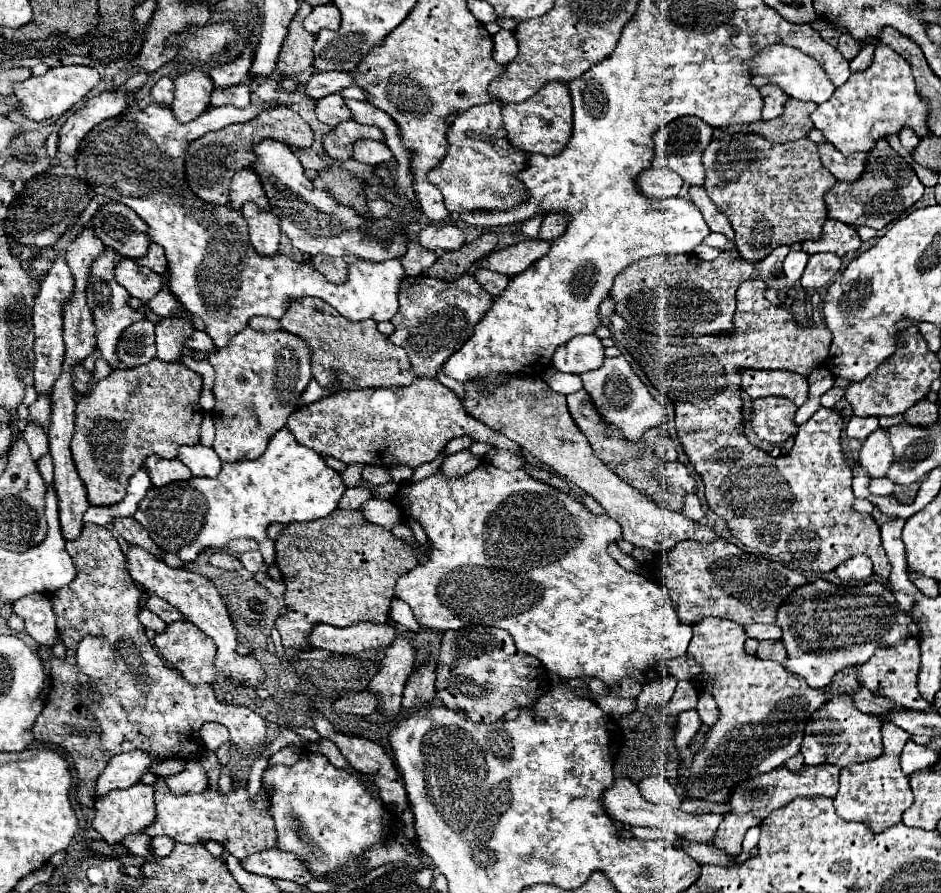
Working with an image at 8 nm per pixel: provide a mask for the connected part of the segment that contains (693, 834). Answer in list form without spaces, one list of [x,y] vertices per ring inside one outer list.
[[[616,778],[614,786],[610,786],[610,790],[604,790],[600,802],[604,804],[606,814],[610,818],[618,820],[618,822],[624,822],[624,824],[630,824],[630,826],[658,826],[658,828],[664,828],[664,830],[668,830],[668,832],[672,832],[676,836],[684,836],[684,838],[694,840],[694,842],[712,840],[719,824],[723,820],[722,814],[693,815],[686,814],[682,810],[674,810],[670,806],[650,804],[648,800],[642,798],[638,786],[630,778]]]

